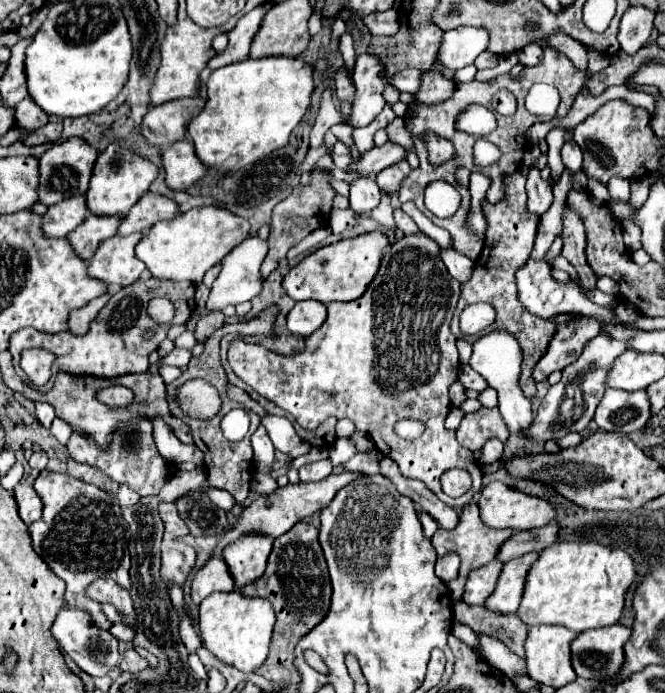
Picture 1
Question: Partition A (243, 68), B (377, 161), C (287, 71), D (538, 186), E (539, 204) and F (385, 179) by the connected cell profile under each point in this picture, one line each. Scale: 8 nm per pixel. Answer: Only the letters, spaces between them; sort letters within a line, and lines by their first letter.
A C
B
D E
F

